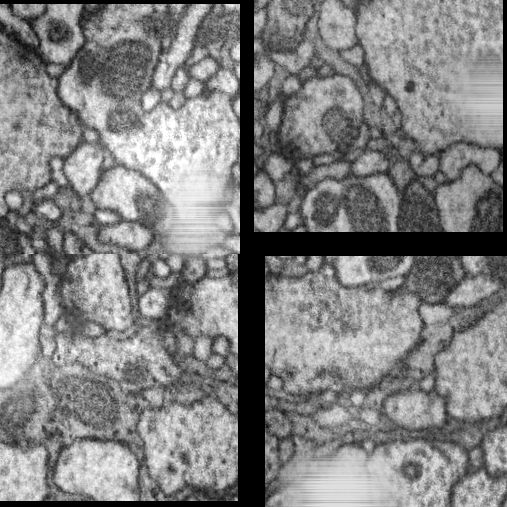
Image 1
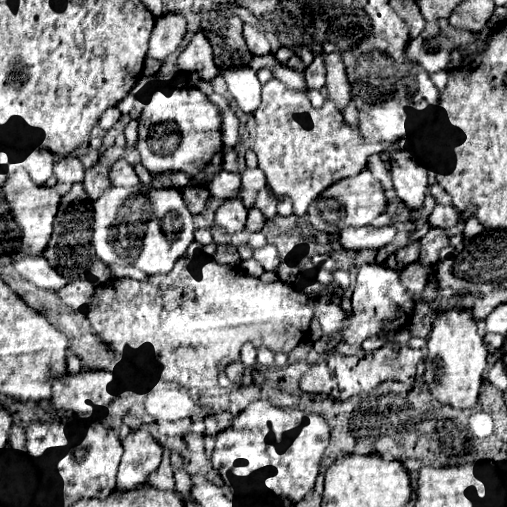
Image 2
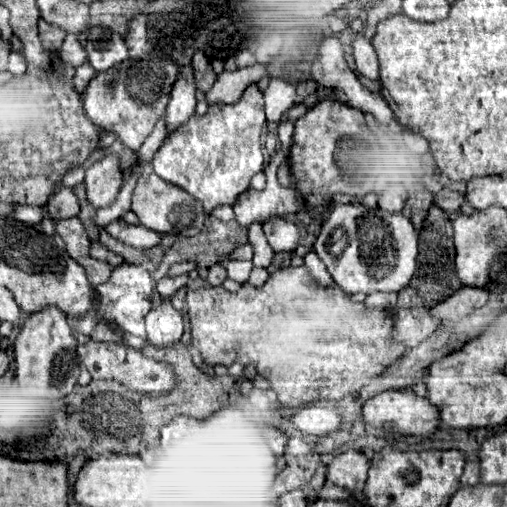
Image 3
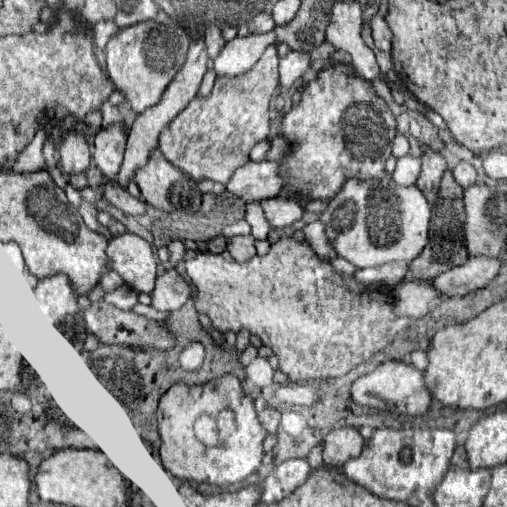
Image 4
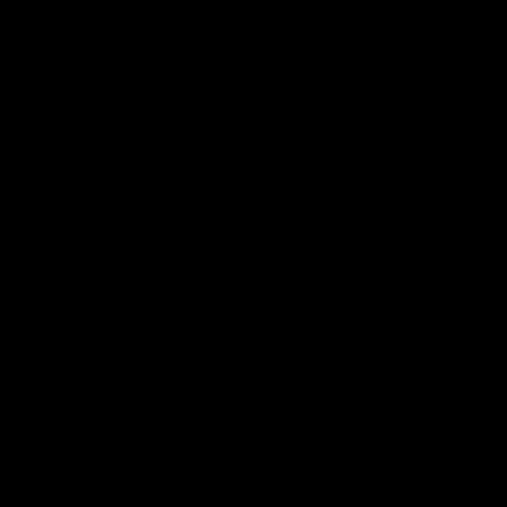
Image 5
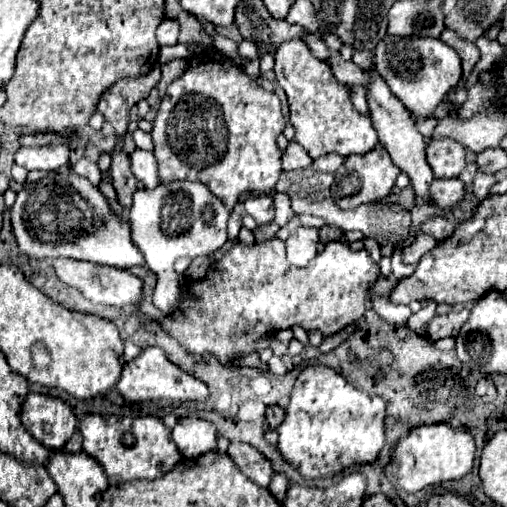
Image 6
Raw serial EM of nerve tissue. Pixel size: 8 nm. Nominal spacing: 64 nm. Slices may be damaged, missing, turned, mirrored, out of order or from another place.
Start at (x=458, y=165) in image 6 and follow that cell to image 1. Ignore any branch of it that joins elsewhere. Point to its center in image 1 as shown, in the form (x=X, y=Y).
(x=81, y=169)

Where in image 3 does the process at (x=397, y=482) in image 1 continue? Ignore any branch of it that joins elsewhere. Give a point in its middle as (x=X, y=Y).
(x=406, y=486)

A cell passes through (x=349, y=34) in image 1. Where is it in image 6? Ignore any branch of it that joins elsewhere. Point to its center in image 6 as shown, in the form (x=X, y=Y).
(x=169, y=32)

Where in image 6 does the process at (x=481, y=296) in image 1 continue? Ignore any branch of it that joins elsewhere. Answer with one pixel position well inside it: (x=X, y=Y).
(x=100, y=285)

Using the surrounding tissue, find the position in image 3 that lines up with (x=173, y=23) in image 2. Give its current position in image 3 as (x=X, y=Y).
(x=354, y=38)

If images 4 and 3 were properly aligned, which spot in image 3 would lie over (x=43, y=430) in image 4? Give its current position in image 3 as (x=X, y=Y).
(x=77, y=440)

